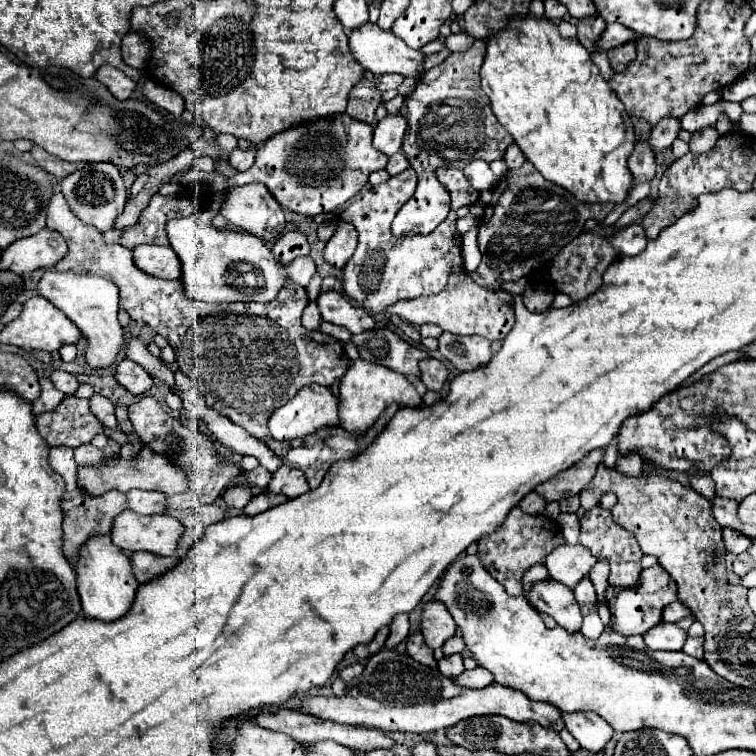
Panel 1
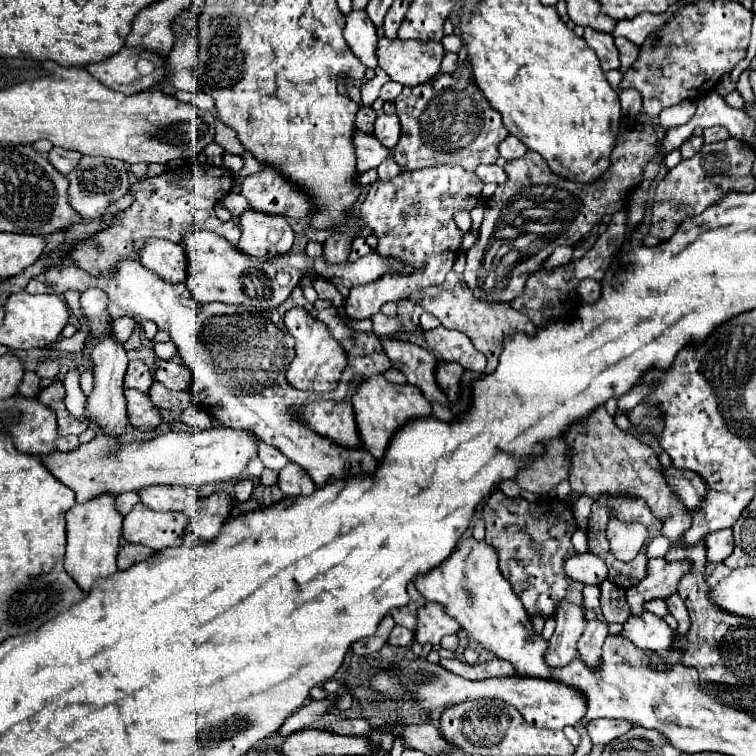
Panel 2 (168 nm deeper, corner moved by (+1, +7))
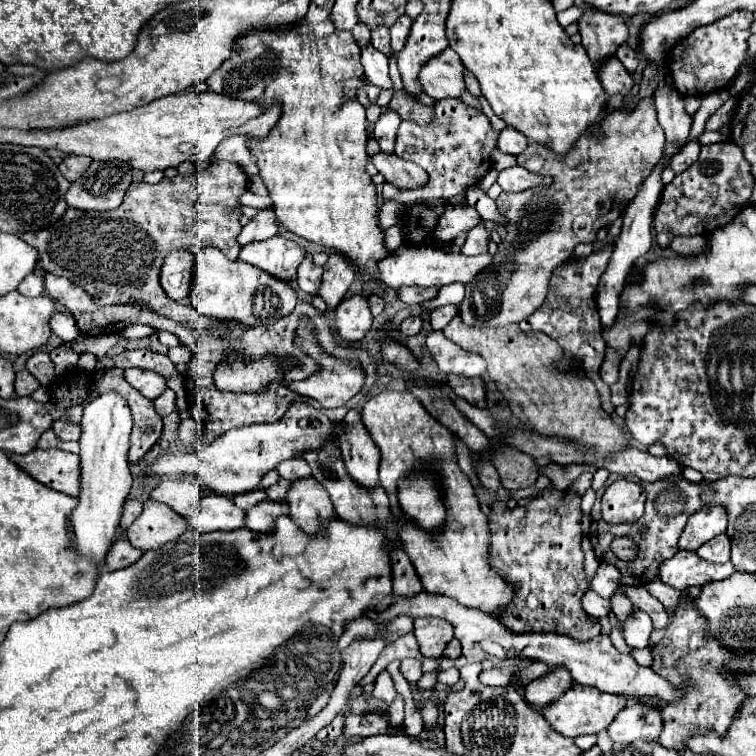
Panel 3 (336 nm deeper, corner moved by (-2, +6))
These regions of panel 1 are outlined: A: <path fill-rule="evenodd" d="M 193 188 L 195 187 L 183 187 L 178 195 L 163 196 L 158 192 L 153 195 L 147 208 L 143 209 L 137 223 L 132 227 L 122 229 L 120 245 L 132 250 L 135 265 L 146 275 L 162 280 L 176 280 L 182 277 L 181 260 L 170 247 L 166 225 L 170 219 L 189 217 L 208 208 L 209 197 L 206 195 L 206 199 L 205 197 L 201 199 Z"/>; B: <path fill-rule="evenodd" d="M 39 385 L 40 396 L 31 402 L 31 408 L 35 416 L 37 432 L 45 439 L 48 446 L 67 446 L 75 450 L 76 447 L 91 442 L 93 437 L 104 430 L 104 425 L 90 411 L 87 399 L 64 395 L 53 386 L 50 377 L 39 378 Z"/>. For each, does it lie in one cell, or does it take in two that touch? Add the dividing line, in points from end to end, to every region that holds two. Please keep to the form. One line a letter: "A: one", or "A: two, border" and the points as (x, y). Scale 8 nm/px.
A: two, border (169, 246), (141, 243), (132, 250)
B: two, border (66, 396), (50, 410), (35, 416)

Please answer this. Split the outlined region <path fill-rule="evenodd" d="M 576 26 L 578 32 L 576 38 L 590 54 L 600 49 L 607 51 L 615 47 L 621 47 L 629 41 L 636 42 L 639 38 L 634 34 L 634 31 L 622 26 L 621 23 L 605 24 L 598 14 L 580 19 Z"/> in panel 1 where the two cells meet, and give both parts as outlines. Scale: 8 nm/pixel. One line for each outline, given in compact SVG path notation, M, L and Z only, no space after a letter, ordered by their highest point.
M595 14L595 16L580 19L576 26L578 32L576 38L586 47L587 51L590 54L599 51L597 41L600 39L602 32L605 32L605 28L607 28L607 24L600 15Z
M611 23L607 24L605 32L602 32L600 39L597 41L597 45L600 49L607 51L615 47L621 47L629 41L636 42L638 38L634 31L622 26L621 23Z

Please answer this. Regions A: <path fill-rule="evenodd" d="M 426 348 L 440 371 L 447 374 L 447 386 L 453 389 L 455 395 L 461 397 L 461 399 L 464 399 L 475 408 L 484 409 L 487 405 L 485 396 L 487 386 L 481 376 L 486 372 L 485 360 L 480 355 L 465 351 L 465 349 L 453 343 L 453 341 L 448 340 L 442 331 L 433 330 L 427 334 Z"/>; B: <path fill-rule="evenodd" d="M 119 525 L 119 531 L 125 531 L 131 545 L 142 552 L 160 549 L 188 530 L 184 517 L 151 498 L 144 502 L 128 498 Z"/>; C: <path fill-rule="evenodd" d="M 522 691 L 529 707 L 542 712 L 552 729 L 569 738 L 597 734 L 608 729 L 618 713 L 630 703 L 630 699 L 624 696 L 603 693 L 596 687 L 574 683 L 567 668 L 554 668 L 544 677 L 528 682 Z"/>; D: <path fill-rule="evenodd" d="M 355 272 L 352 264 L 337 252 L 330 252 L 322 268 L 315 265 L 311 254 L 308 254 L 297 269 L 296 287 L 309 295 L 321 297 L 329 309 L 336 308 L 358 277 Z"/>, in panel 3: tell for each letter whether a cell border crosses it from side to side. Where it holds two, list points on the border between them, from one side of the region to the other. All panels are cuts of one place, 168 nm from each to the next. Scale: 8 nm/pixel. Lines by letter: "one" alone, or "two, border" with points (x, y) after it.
A: two, border (448, 376), (451, 373), (464, 376), (480, 376)
B: two, border (143, 502), (141, 511), (126, 531)
C: two, border (574, 684), (560, 699), (545, 707), (542, 711)
D: two, border (322, 267), (321, 279), (315, 291), (316, 295)

